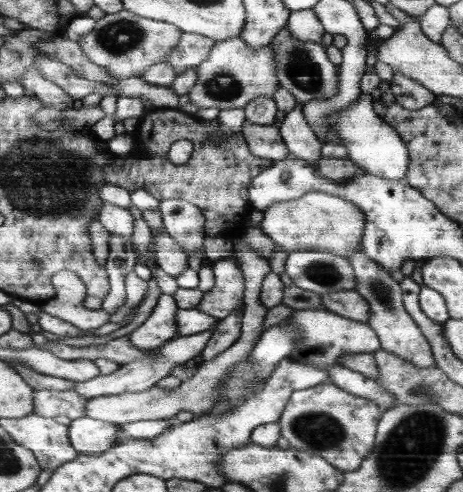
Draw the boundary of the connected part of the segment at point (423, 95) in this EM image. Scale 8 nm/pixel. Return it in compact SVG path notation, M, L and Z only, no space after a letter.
M393 74L390 83L395 102L409 110L417 110L435 102L437 94L402 74Z

